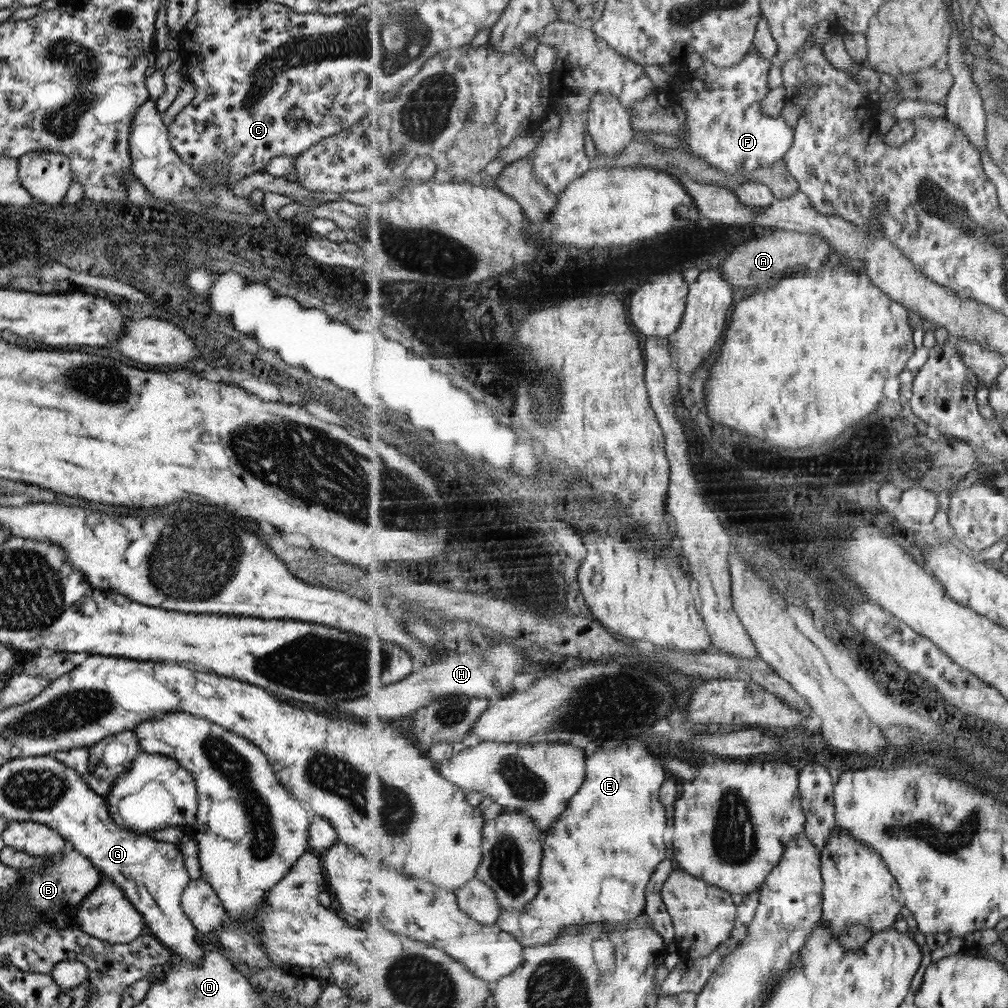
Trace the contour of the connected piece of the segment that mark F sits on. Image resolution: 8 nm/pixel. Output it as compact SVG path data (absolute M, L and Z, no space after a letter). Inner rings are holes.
M751 48L751 50L743 57L743 60L740 60L735 66L715 66L711 61L704 61L702 65L694 70L691 73L690 82L682 83L683 89L683 102L678 102L677 104L681 104L683 109L686 110L686 131L682 134L682 142L686 144L686 150L691 152L694 156L701 158L708 162L713 168L718 168L721 172L725 174L730 173L747 173L753 172L753 170L757 170L757 168L761 168L761 166L772 165L776 163L778 160L783 159L787 154L787 151L791 148L795 138L795 128L791 128L785 120L778 116L769 116L769 114L760 113L759 107L757 105L757 100L769 94L769 70L771 70L772 59L769 57L760 55L760 52L757 52L755 48Z

